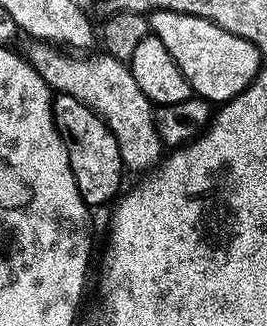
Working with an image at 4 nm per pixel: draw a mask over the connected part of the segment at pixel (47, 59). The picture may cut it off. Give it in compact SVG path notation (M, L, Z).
M31 40L28 43L25 57L31 67L47 81L52 91L81 100L81 104L95 111L111 129L119 145L123 165L128 171L147 172L159 165L165 147L155 127L153 104L145 92L137 88L137 80L133 80L128 63L119 62L102 52L96 52L92 58L74 58L71 54L54 50L59 48L47 40Z

